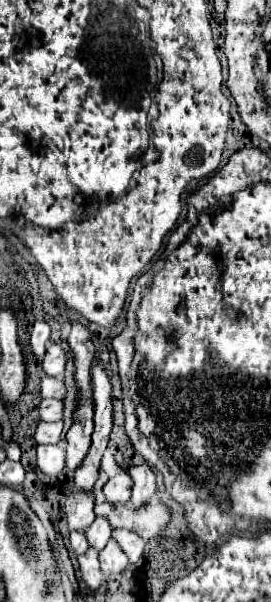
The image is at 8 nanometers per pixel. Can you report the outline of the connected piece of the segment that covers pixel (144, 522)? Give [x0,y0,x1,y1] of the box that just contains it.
[95,501,173,539]

